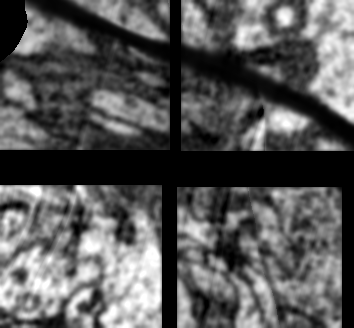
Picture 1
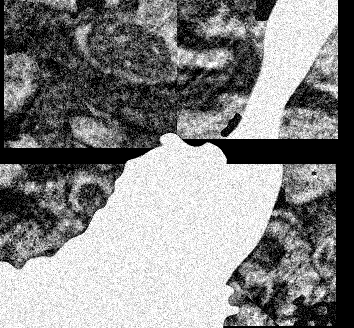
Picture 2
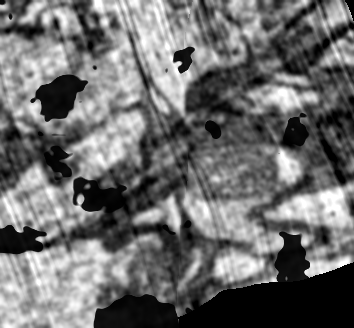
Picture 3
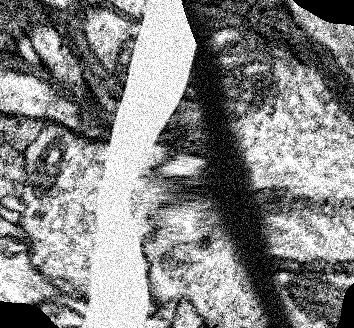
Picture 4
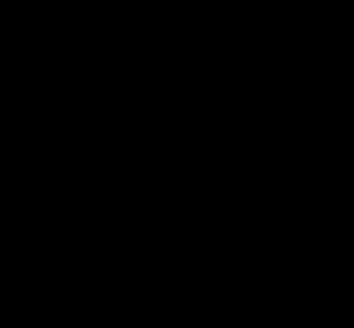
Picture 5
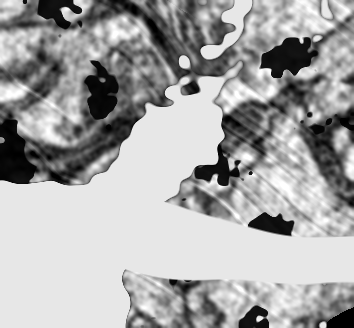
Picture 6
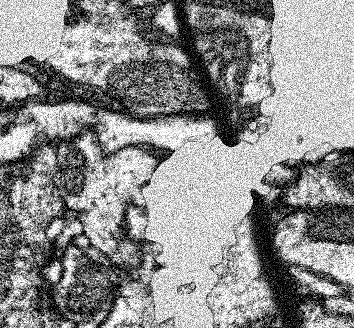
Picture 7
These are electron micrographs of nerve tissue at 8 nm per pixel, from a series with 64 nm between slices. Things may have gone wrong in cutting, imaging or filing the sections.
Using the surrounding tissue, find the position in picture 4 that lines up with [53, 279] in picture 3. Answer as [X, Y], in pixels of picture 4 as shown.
[304, 154]

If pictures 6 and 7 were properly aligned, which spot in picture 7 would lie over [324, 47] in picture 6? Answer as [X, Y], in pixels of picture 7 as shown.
[343, 167]

